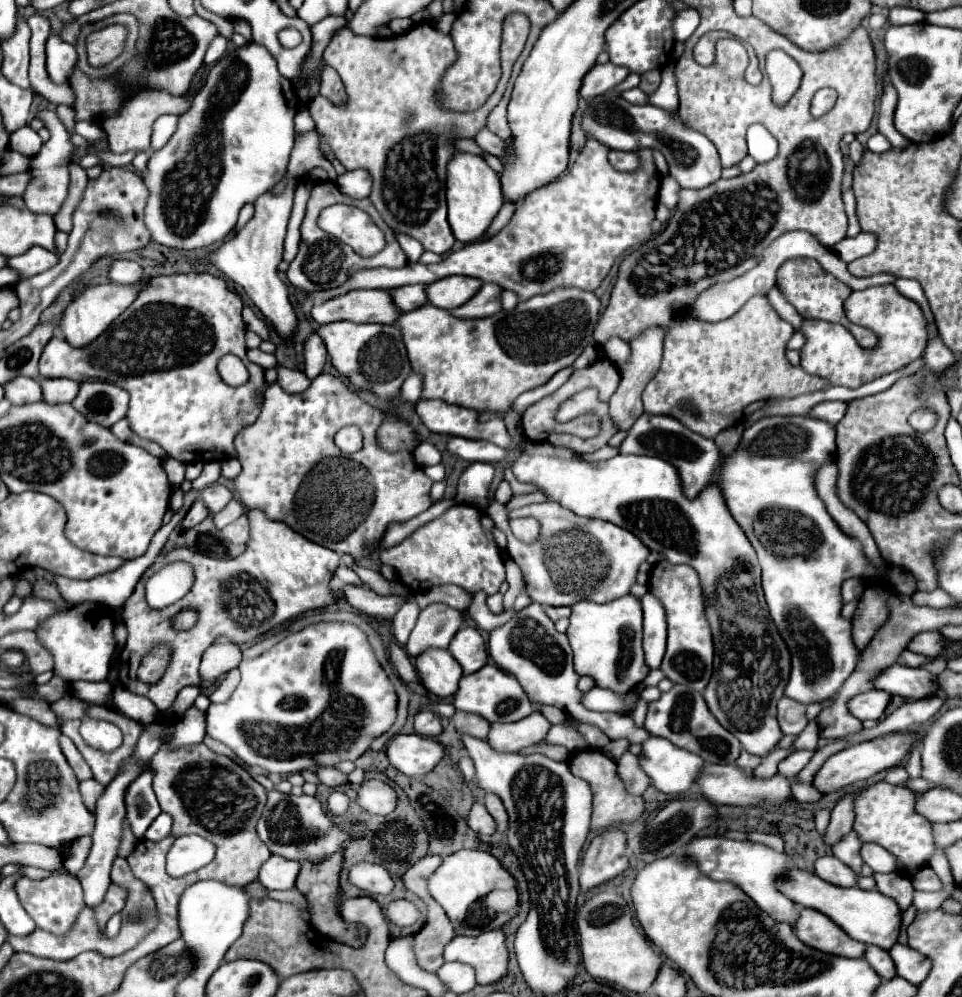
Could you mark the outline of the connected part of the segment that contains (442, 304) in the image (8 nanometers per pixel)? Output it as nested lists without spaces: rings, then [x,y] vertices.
[[[446,277],[430,283],[426,287],[428,303],[440,309],[454,309],[466,303],[478,289],[480,281],[474,277]]]

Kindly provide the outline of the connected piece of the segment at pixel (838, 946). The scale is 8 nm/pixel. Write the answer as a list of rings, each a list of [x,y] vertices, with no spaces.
[[[802,909],[798,923],[796,923],[796,935],[802,943],[826,951],[840,957],[862,957],[866,945],[852,939],[838,927],[832,919],[828,919],[824,913],[816,909]]]

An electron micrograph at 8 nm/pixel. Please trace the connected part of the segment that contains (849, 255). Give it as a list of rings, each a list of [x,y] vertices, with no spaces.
[[[866,231],[858,233],[856,237],[846,237],[834,247],[838,257],[842,261],[846,261],[846,263],[850,263],[850,261],[854,261],[858,257],[870,255],[874,249],[876,249],[876,235],[866,233]]]

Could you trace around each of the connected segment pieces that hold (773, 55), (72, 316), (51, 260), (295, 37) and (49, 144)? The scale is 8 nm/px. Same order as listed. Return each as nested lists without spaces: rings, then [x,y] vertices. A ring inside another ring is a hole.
[[[772,49],[766,55],[766,74],[774,89],[774,93],[772,93],[774,103],[778,103],[778,105],[784,105],[794,95],[794,91],[798,89],[800,79],[802,79],[800,65],[788,53],[784,53],[780,49]]]
[[[140,279],[134,285],[116,285],[116,283],[102,283],[102,285],[88,285],[80,295],[76,295],[66,311],[62,313],[62,321],[60,321],[60,329],[64,333],[64,339],[72,345],[72,347],[84,347],[90,341],[94,341],[102,331],[108,329],[108,325],[126,309],[132,305],[132,301],[136,299],[136,295],[148,285],[150,279]]]
[[[32,247],[30,251],[26,251],[24,255],[18,255],[14,259],[8,259],[8,267],[18,271],[20,279],[28,279],[34,277],[50,267],[54,267],[58,263],[58,257],[52,251],[46,251],[44,247]]]
[[[296,29],[282,30],[278,36],[282,45],[288,48],[295,47],[300,44],[300,41],[302,41],[302,37],[300,37],[300,33],[298,33]]]
[[[42,109],[42,111],[36,113],[36,117],[40,121],[44,121],[44,127],[50,131],[50,139],[44,143],[40,153],[32,157],[30,171],[32,171],[34,179],[26,187],[24,201],[28,203],[28,209],[31,211],[35,213],[48,213],[54,217],[59,211],[62,201],[66,199],[66,193],[68,193],[68,157],[72,155],[74,145],[70,143],[70,135],[68,135],[66,127],[62,127],[62,121],[58,119],[58,115],[54,111]]]

